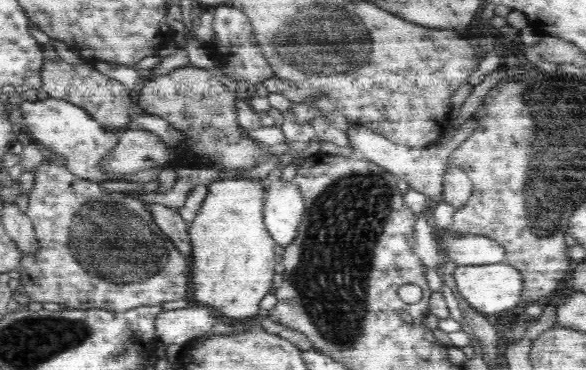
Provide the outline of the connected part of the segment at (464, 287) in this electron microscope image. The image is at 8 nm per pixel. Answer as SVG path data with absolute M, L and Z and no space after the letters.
M508 262L475 266L458 265L457 270L454 271L458 291L478 312L485 315L499 314L499 312L518 310L522 307L519 297L523 295L523 278Z

